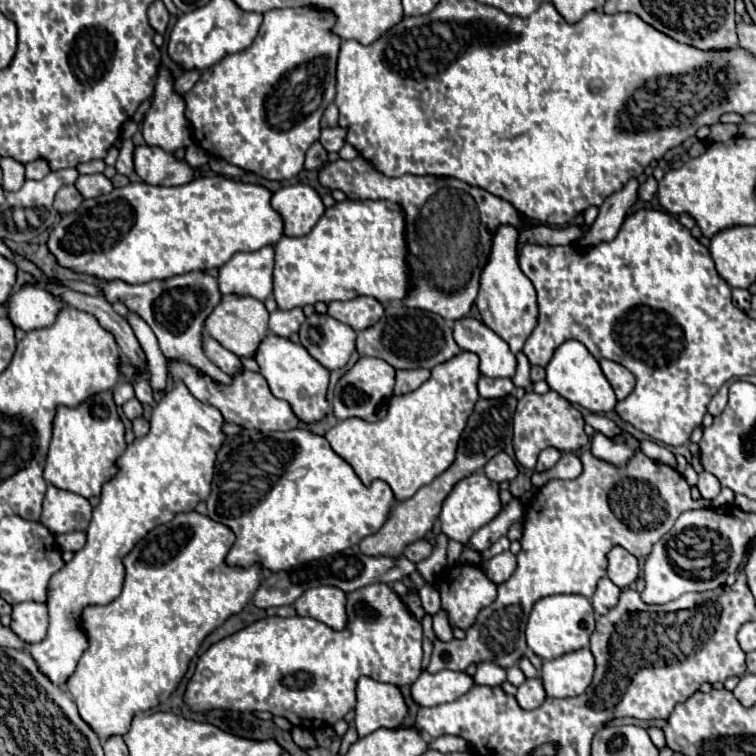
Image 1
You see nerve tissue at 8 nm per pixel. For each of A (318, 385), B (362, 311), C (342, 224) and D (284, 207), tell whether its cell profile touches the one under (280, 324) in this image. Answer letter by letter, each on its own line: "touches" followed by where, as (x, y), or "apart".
A: touches (278, 335)
B: apart
C: touches (289, 308)
D: apart

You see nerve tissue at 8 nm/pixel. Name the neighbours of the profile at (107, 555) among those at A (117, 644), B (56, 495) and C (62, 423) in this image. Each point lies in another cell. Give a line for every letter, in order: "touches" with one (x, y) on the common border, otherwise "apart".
A: touches (120, 591)
B: touches (89, 520)
C: touches (116, 473)

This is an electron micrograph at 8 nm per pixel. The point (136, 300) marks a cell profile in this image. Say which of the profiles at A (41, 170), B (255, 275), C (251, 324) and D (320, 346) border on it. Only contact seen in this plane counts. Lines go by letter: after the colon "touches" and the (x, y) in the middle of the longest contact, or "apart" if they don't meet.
A: apart
B: touches (218, 287)
C: touches (209, 314)
D: apart

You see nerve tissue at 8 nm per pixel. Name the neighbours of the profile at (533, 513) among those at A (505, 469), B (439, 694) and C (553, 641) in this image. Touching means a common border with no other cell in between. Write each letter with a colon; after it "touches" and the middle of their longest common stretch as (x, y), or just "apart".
A: apart
B: touches (444, 669)
C: touches (541, 598)

